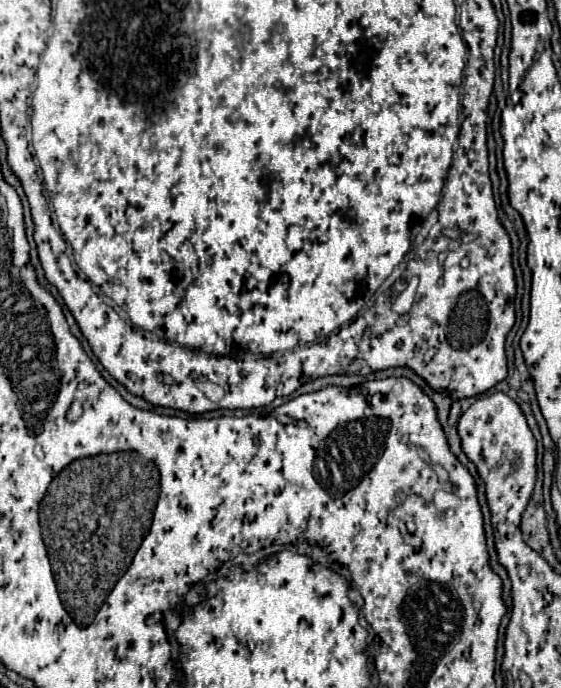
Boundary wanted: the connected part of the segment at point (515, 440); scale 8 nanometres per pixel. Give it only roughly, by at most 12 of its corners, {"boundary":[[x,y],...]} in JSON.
{"boundary":[[505,393],[459,419],[491,525],[519,525],[537,443]]}

